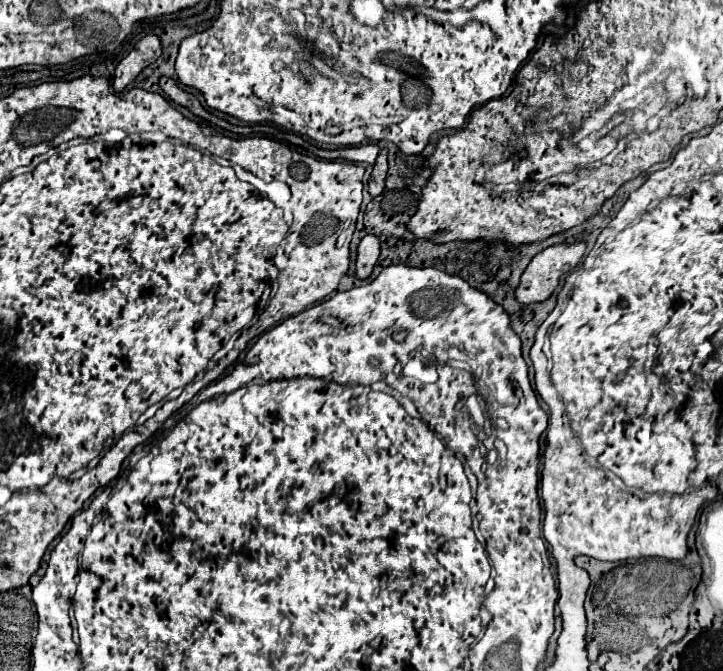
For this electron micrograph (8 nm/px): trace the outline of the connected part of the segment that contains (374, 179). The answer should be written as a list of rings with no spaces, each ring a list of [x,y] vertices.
[[[386,149],[380,151],[376,163],[374,163],[374,171],[370,175],[370,181],[368,181],[368,193],[372,197],[380,195],[384,191],[384,179],[386,179],[386,171],[388,171],[388,165],[386,165]]]

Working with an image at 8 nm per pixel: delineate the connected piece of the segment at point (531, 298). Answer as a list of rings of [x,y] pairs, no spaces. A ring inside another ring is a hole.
[[[582,239],[574,243],[556,243],[540,251],[520,277],[516,289],[518,301],[524,305],[546,301],[558,287],[560,279],[578,267],[584,253],[586,241]]]

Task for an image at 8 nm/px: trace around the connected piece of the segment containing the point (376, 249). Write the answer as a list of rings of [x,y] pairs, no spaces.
[[[366,235],[358,245],[358,257],[356,257],[356,275],[360,279],[370,277],[374,263],[380,255],[380,239],[376,235]]]

